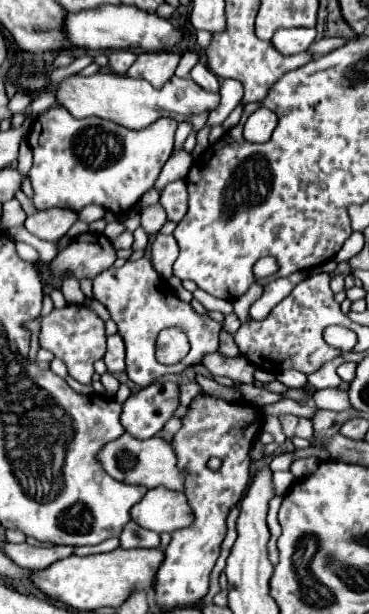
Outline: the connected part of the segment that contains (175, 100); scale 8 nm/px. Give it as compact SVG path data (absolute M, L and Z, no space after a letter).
M95 73L89 77L71 75L63 79L57 89L57 101L79 119L97 115L127 129L145 129L161 117L173 117L178 123L187 121L195 131L201 131L207 124L209 113L219 105L219 95L203 91L197 83L193 83L193 79L171 77L161 89L155 89L145 79L131 79L115 73Z

